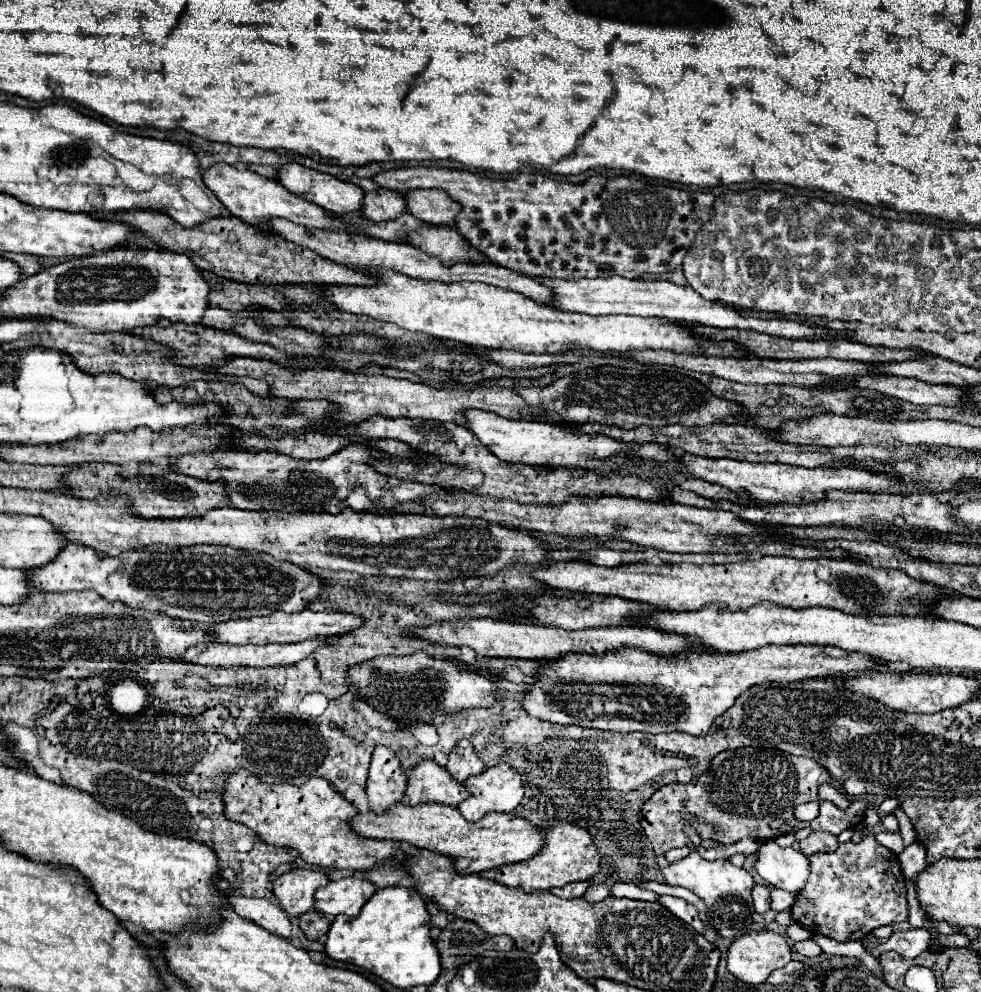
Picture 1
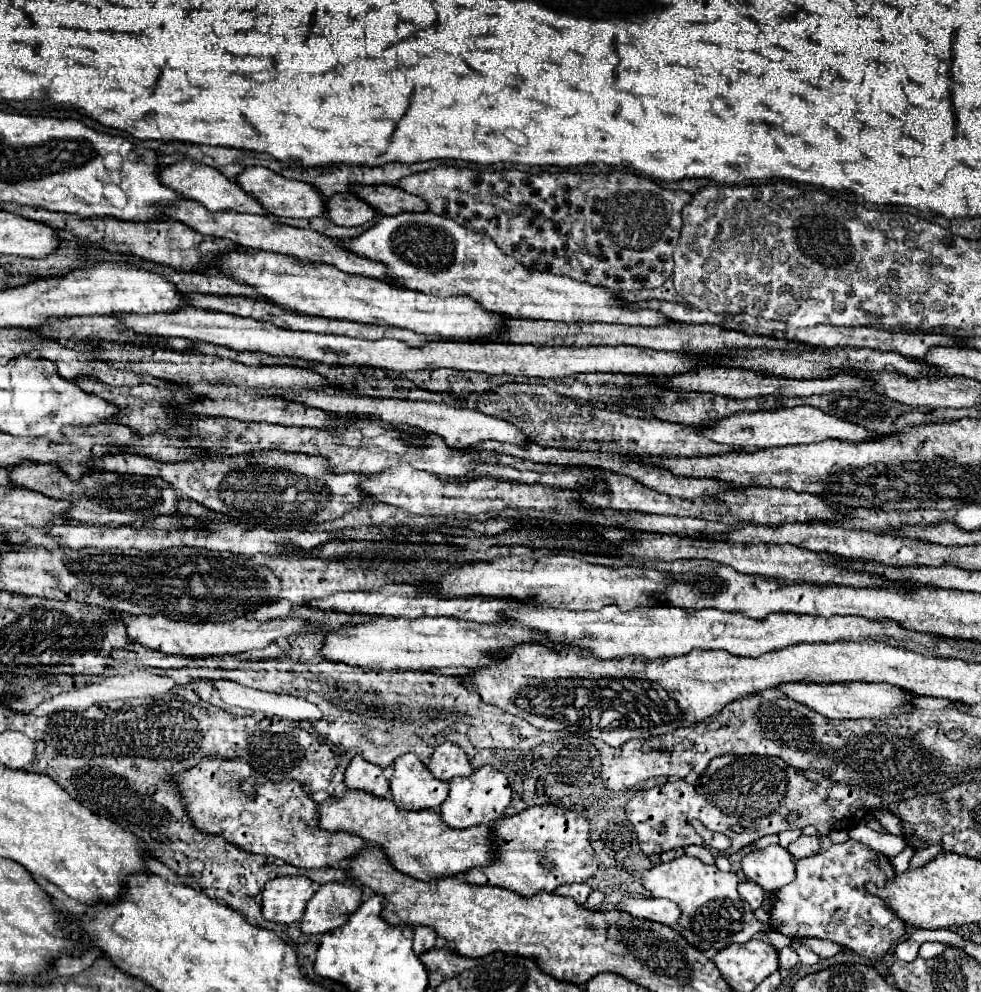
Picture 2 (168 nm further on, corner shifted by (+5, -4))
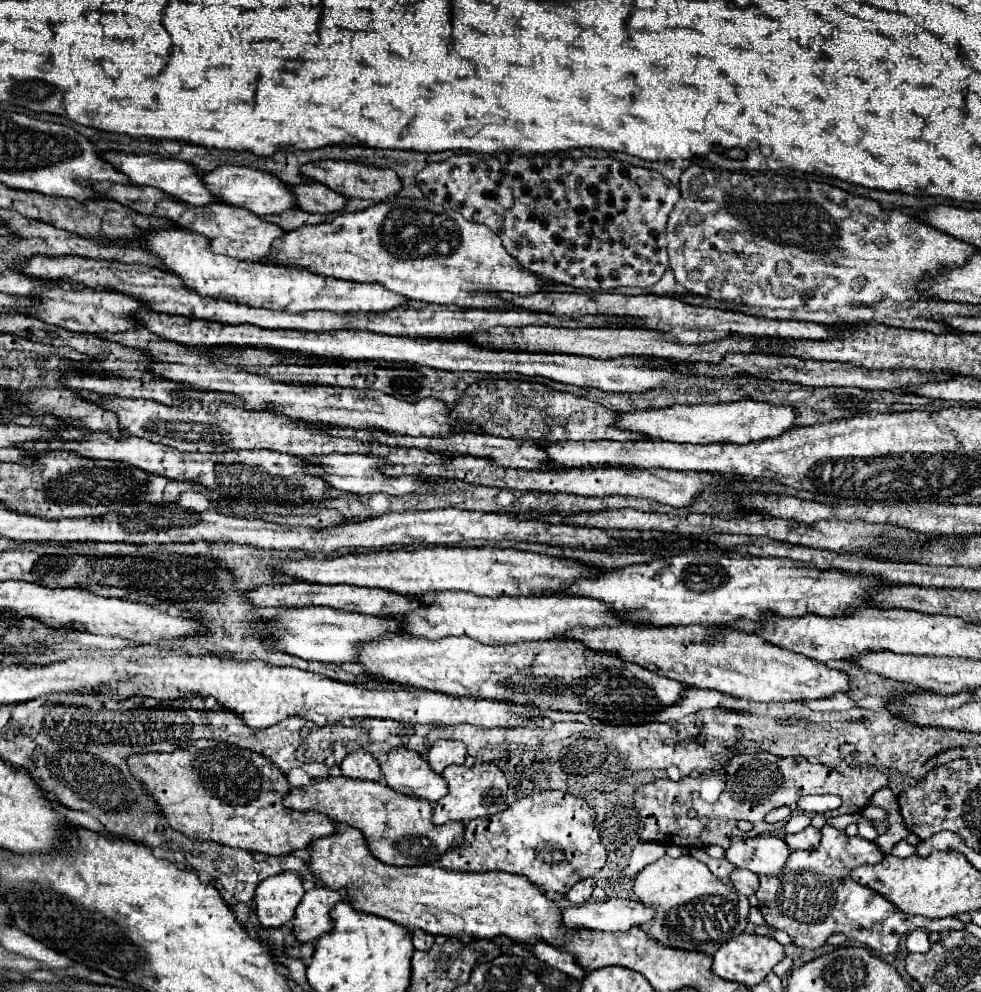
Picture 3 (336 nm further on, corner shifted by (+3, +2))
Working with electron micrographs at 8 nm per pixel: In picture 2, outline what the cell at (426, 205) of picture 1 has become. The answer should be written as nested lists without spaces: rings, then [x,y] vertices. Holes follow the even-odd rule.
[[[389,184],[381,186],[355,186],[355,192],[359,198],[363,198],[367,204],[377,208],[381,214],[397,216],[405,212],[427,212],[427,202],[421,196],[409,194],[405,190],[399,190]]]

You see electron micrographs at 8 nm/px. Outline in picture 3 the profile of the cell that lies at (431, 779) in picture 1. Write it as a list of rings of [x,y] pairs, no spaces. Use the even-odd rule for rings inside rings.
[[[393,748],[387,756],[387,762],[381,764],[381,772],[393,790],[425,798],[431,804],[447,794],[447,782],[441,774],[429,770],[429,764],[415,750]]]

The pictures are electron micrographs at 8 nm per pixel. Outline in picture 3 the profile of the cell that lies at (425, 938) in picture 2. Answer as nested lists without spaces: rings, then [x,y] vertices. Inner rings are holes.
[[[413,930],[413,946],[417,950],[429,950],[433,946],[435,938],[431,934],[425,934],[423,930]]]

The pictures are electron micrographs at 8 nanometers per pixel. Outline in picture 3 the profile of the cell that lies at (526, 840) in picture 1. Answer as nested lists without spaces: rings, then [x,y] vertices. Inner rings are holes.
[[[345,776],[317,778],[309,786],[291,788],[283,798],[283,804],[301,812],[319,812],[335,822],[359,828],[367,840],[371,854],[383,864],[393,866],[417,866],[417,864],[437,864],[441,854],[457,848],[463,842],[463,824],[449,822],[435,826],[431,822],[433,806],[423,798],[411,798],[399,794],[383,782],[363,782]]]

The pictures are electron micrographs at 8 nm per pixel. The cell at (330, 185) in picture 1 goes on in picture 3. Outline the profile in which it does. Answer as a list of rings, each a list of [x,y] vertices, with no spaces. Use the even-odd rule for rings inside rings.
[[[219,166],[211,172],[203,172],[201,174],[201,182],[205,184],[205,188],[211,192],[211,196],[217,202],[229,204],[229,206],[241,206],[257,216],[267,216],[267,214],[277,214],[277,212],[285,212],[289,208],[293,208],[293,194],[289,194],[289,186],[283,184],[279,178],[255,170],[255,168],[247,168],[247,166]]]

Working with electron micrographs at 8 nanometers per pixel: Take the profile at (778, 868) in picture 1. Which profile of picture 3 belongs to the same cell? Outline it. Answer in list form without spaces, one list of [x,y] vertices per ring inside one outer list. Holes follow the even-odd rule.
[[[755,836],[755,838],[731,838],[731,846],[725,850],[725,858],[735,868],[745,868],[761,874],[781,874],[789,858],[789,848],[779,836]]]

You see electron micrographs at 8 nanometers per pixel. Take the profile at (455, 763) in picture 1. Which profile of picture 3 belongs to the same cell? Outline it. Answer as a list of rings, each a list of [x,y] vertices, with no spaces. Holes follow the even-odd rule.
[[[437,740],[433,744],[433,748],[429,750],[427,762],[431,766],[431,770],[435,770],[437,774],[441,774],[449,764],[463,764],[467,756],[467,748],[463,742],[455,742],[455,740]]]

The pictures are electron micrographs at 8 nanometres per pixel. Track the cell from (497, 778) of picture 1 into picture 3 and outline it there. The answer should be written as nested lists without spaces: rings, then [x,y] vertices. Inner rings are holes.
[[[477,764],[477,766],[447,766],[441,774],[447,780],[449,792],[443,796],[433,810],[433,822],[435,824],[445,824],[451,820],[457,822],[467,822],[471,818],[483,818],[497,814],[507,808],[505,798],[507,798],[507,780],[505,774],[495,766],[495,764]]]

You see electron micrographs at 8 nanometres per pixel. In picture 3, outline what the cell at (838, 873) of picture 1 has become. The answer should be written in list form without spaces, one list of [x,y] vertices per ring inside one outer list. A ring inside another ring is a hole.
[[[833,826],[821,828],[823,838],[817,850],[793,850],[783,874],[759,876],[761,886],[755,892],[763,920],[787,932],[799,948],[821,948],[831,934],[843,932],[849,940],[865,944],[877,954],[891,954],[897,950],[901,936],[925,928],[929,932],[941,930],[965,930],[959,918],[927,920],[923,916],[907,916],[887,902],[877,892],[857,884],[849,872],[861,864],[877,864],[883,860],[883,852],[875,842],[861,836],[847,836],[845,830]]]

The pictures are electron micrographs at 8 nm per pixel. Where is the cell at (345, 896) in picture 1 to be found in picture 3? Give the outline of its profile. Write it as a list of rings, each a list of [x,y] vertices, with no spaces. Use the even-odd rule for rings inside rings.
[[[317,886],[305,892],[301,904],[295,910],[293,918],[293,934],[299,942],[313,942],[321,934],[331,930],[331,908],[345,898],[345,890],[331,890],[325,886]]]

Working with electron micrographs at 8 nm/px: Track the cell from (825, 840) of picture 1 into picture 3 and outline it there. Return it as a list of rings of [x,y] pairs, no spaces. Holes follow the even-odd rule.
[[[809,826],[797,834],[785,834],[783,840],[791,850],[815,850],[821,840],[821,830]]]

